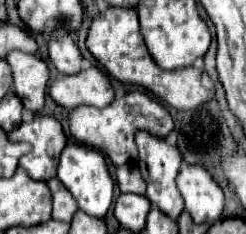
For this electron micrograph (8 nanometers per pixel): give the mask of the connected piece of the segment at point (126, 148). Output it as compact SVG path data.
M139 89L127 93L121 99L115 99L111 105L107 105L103 109L97 109L91 105L81 105L69 113L71 135L79 143L85 143L85 145L91 145L93 149L99 149L115 165L125 165L125 163L137 159L137 149L135 149L133 137L135 137L135 131L139 131L139 129L145 129L145 131L159 135L159 137L165 137L173 129L173 119L169 115L169 111Z

